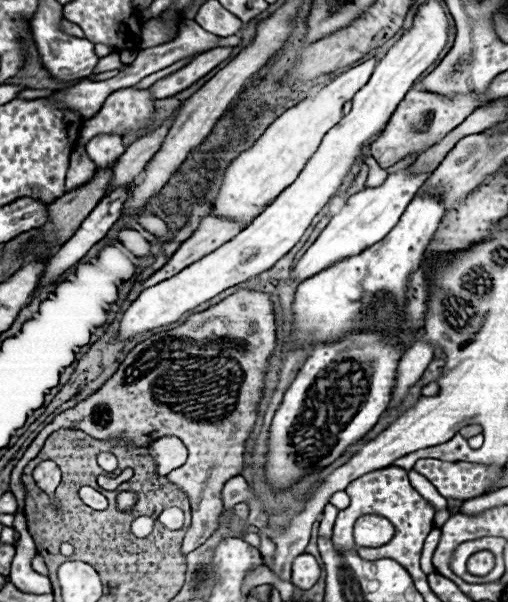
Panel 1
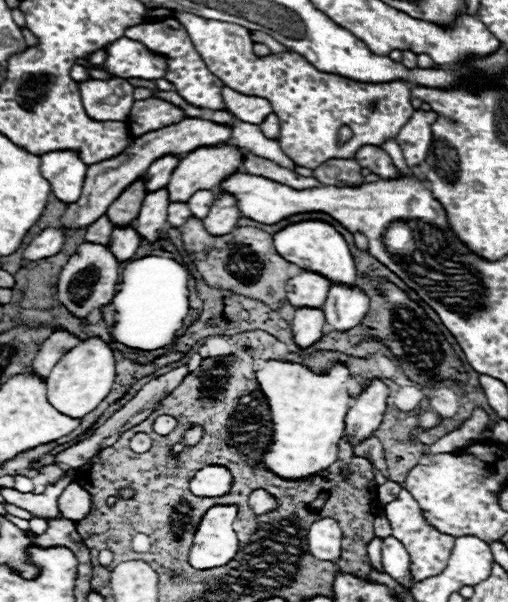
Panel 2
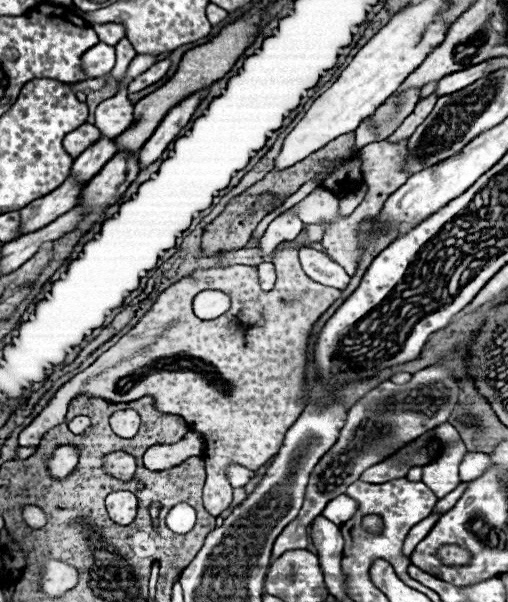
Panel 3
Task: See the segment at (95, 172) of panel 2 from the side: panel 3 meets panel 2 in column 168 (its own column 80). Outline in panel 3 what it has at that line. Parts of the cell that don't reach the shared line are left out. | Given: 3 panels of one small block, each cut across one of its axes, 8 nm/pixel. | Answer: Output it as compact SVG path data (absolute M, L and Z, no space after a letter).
M82 124L80 128L72 130L66 138L64 138L64 148L68 150L68 154L72 154L74 158L78 158L92 142L96 142L100 138L100 130L96 130L96 126L92 124Z

